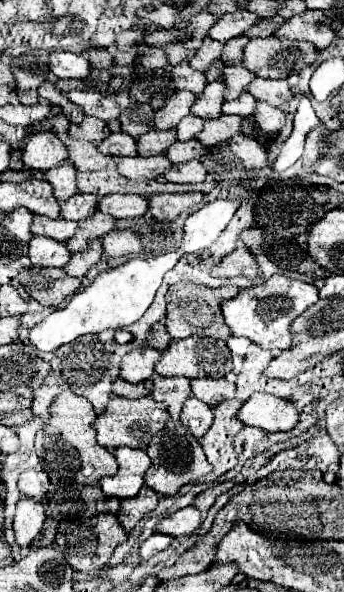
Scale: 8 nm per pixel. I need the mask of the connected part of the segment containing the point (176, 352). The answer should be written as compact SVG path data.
M190 335L186 339L172 341L166 351L162 351L154 369L164 377L182 375L188 379L222 379L232 369L232 355L224 341Z

